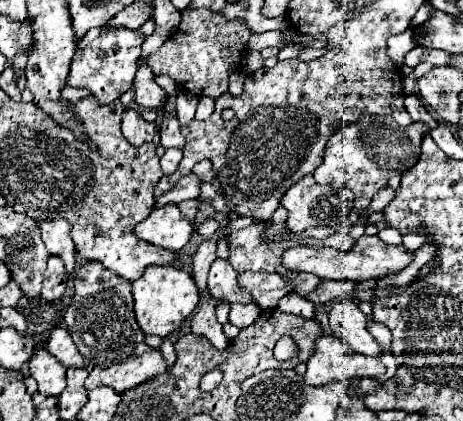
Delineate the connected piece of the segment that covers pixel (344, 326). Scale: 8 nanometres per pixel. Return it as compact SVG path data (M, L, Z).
M337 302L329 312L329 325L333 334L346 340L354 352L368 356L382 356L380 342L368 334L368 316L354 302Z

